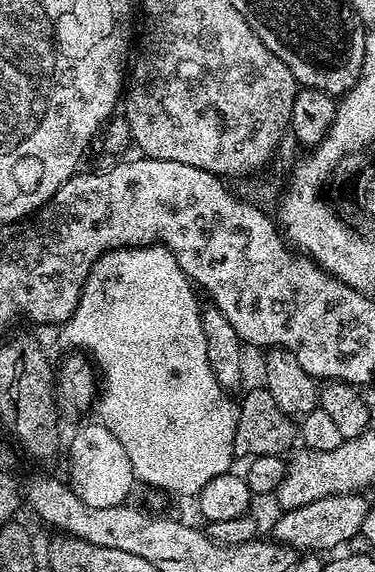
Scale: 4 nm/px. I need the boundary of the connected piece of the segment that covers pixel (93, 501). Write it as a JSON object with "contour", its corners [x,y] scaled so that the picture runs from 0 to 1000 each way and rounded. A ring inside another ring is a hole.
{"contour":[[[245,736],[187,771],[181,788],[181,846],[195,862],[240,886],[304,886],[333,881],[363,836],[331,778],[269,738]]]}

